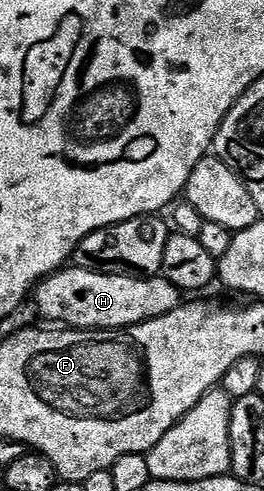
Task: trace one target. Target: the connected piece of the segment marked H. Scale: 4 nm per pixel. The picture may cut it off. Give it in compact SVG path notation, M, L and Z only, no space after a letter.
M75 265L65 266L54 275L49 275L35 288L34 303L40 310L44 319L49 319L49 324L56 325L61 319L63 326L68 329L81 331L119 331L121 327L133 327L139 323L150 321L154 317L162 317L174 309L178 309L182 302L182 293L165 279L163 274L145 277L142 275L107 275L94 273Z

